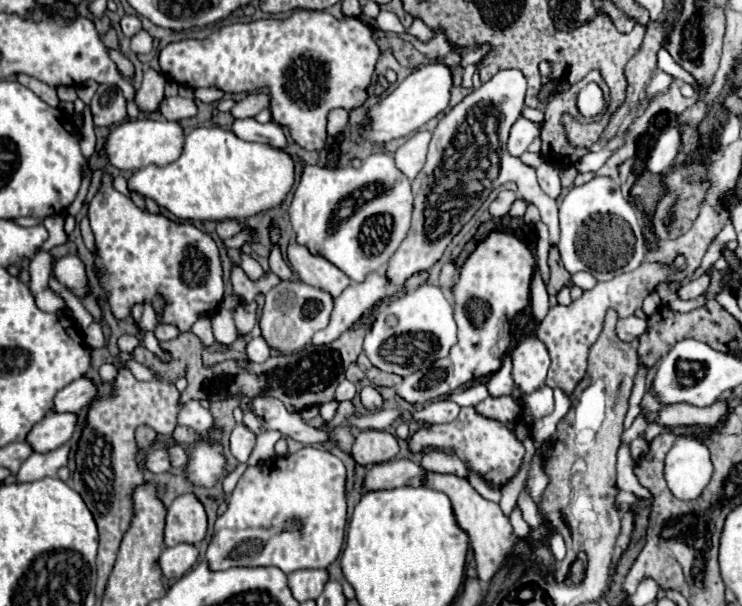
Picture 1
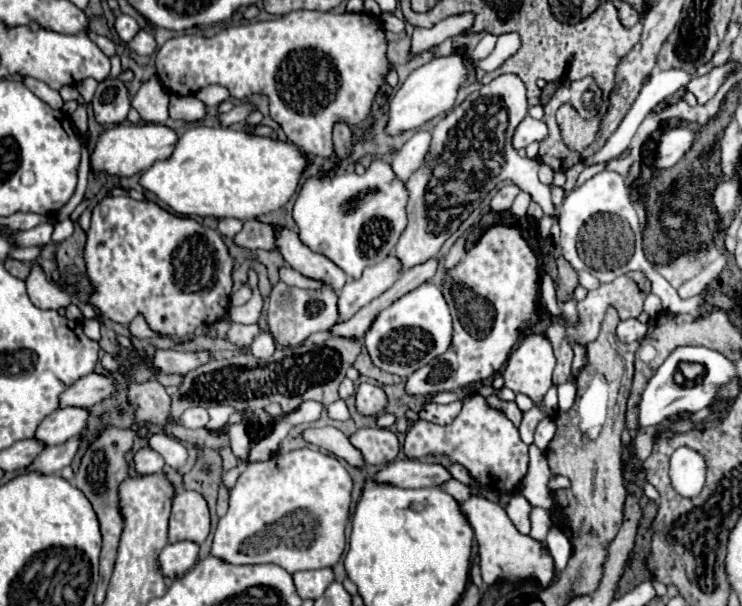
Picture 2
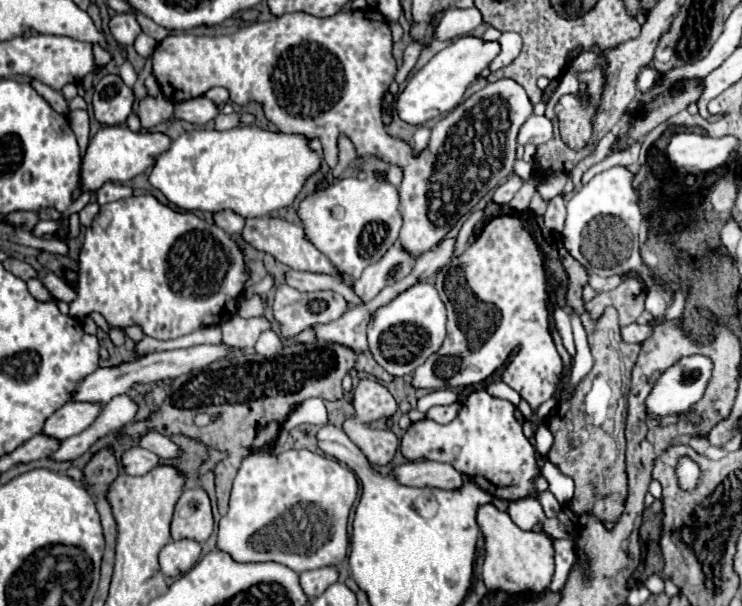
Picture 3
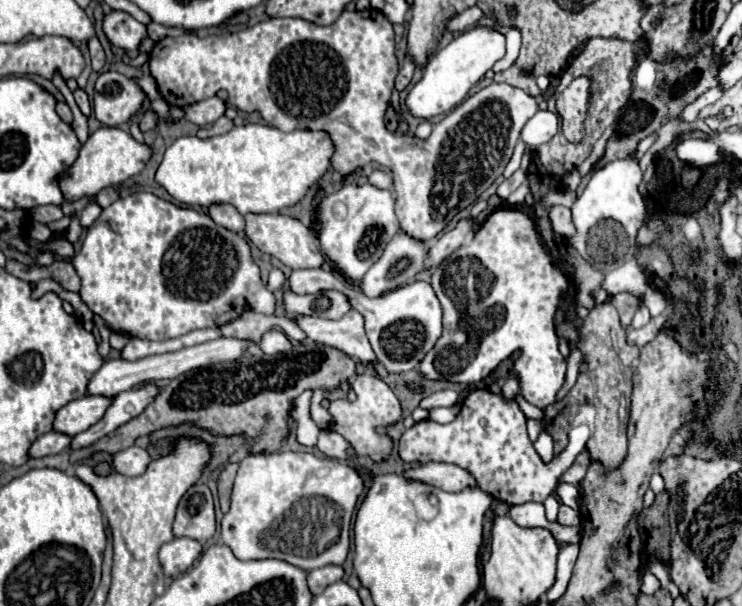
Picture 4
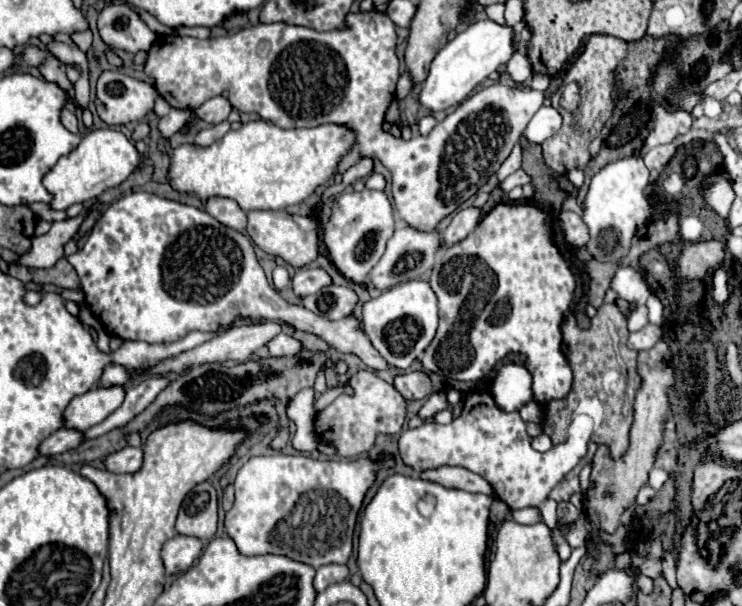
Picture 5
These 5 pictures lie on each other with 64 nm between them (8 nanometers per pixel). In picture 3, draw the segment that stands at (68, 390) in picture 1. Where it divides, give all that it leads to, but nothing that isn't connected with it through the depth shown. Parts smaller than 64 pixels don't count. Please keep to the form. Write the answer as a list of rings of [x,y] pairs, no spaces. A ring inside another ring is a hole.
[[[206,344],[206,346],[192,346],[186,350],[170,350],[170,352],[152,352],[148,356],[144,356],[138,362],[130,362],[130,364],[120,364],[116,368],[98,368],[96,372],[88,374],[76,388],[76,392],[72,392],[72,402],[92,402],[92,404],[108,404],[108,400],[112,400],[114,396],[126,394],[130,386],[140,384],[140,382],[160,382],[164,378],[176,378],[182,376],[190,370],[196,368],[204,368],[220,358],[224,358],[230,352],[230,348],[226,344]]]

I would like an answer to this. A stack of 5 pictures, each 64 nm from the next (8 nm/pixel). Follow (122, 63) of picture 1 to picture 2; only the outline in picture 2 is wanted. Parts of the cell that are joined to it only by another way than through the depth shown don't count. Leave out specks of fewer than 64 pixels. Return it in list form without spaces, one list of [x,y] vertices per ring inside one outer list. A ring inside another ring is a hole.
[[[90,32],[90,36],[92,36],[92,40],[96,40],[96,44],[100,46],[100,50],[102,50],[106,56],[114,56],[114,54],[116,54],[114,42],[110,42],[108,38],[104,38],[104,36],[98,36],[98,34],[94,34],[94,32]]]

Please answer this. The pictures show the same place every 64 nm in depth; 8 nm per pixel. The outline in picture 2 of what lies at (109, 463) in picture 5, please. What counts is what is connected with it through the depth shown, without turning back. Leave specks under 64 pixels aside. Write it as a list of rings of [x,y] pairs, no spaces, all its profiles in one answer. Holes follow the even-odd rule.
[[[142,448],[134,454],[138,474],[158,474],[164,468],[164,458],[152,448]]]

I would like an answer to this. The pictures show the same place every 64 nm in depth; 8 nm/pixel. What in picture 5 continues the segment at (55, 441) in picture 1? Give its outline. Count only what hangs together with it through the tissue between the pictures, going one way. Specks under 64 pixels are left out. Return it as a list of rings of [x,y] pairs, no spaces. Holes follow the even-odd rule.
[[[92,388],[82,396],[76,396],[68,408],[64,410],[64,426],[72,430],[88,430],[94,424],[100,424],[106,416],[110,416],[124,400],[124,388]]]

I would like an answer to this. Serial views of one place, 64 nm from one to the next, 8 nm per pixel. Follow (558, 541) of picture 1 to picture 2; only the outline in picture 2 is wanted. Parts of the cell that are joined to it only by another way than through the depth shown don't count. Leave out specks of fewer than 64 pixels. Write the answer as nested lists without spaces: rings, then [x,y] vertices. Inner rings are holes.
[[[556,526],[550,528],[548,532],[548,538],[546,538],[546,546],[554,558],[554,564],[556,564],[556,572],[564,570],[568,558],[570,558],[570,552],[572,552],[572,546],[568,542],[568,538],[562,534],[562,530],[558,530]]]

